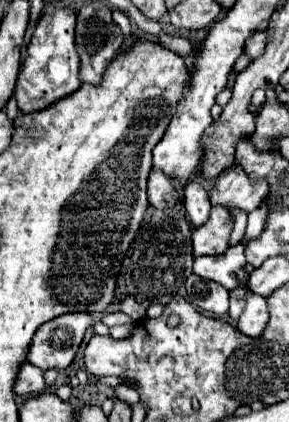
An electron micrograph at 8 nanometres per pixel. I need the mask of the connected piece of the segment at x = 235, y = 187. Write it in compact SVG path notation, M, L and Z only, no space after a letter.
M228 166L214 184L216 190L210 192L210 202L212 204L222 204L222 206L236 206L246 212L252 212L258 208L268 190L270 184L266 178L250 178L242 166Z

